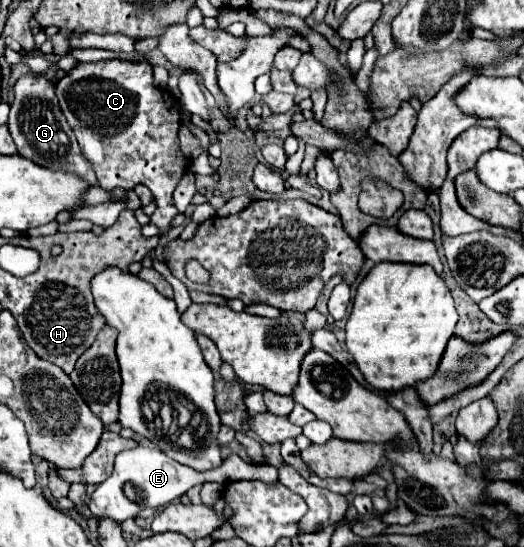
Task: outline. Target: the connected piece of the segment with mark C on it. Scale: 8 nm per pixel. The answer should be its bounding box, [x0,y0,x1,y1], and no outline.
[57,60,187,232]

